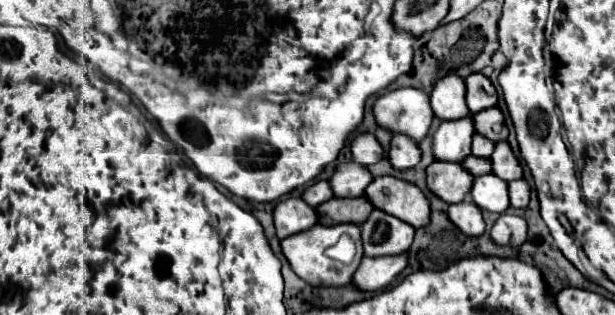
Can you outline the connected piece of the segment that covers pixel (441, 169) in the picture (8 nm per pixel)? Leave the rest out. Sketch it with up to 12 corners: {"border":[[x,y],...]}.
{"border":[[434,161],[428,189],[444,203],[468,197],[474,177],[458,163]]}

